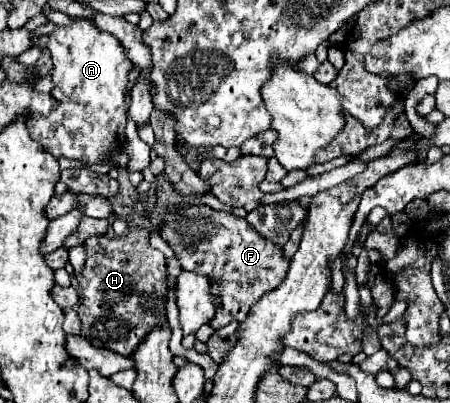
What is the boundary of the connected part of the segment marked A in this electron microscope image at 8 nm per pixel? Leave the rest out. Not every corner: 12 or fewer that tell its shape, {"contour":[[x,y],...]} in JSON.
{"contour":[[90,20],[50,34],[50,118],[26,120],[56,158],[114,164],[132,68]]}

